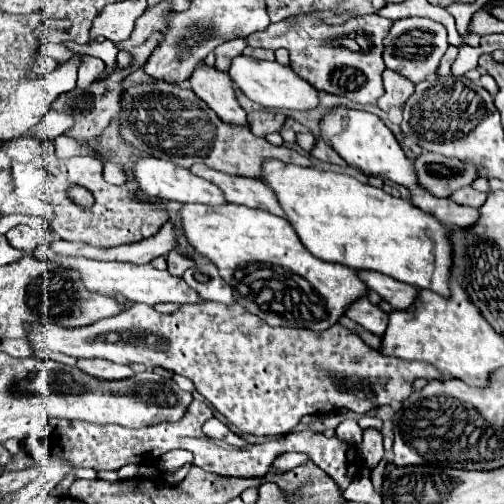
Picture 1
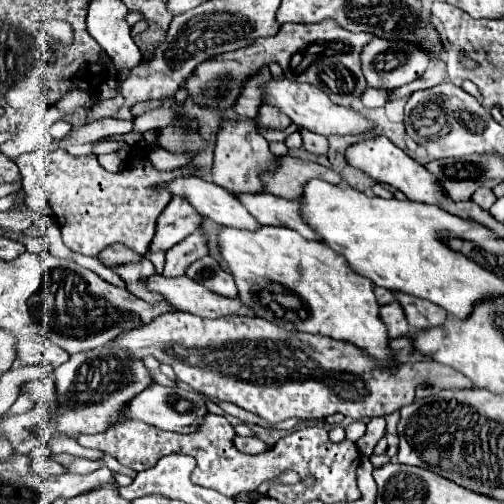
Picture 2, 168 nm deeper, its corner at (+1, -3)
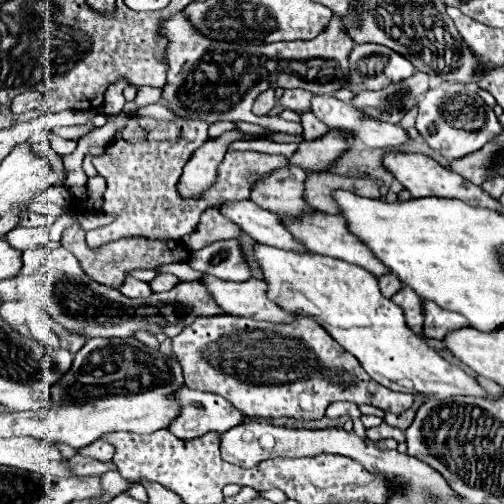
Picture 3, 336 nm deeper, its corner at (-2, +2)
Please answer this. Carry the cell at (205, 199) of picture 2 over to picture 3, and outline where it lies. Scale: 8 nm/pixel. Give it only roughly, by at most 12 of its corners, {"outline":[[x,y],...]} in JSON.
{"outline":[[224,201],[220,213],[258,243],[304,251],[276,213],[252,201]]}

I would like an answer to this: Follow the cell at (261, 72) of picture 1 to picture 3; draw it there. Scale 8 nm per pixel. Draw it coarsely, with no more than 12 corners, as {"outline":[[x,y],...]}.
{"outline":[[314,95],[312,113],[368,147],[396,149],[408,135],[352,103]]}

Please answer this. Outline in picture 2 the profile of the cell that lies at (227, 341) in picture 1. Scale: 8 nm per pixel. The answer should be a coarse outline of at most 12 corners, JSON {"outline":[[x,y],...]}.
{"outline":[[169,312],[113,344],[271,424],[387,416],[439,362],[357,346],[257,316]]}

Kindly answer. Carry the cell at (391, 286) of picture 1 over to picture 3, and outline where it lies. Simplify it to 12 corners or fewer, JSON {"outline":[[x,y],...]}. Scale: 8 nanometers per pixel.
{"outline":[[424,301],[424,335],[444,339],[468,319]]}

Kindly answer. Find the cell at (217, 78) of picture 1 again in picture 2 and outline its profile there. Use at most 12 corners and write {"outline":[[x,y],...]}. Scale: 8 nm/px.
{"outline":[[255,120],[217,132],[213,182],[257,194],[277,158]]}

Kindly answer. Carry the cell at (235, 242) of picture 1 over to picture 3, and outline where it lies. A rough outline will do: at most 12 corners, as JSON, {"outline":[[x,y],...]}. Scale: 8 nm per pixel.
{"outline":[[260,243],[268,299],[392,391],[486,395],[368,269]]}

